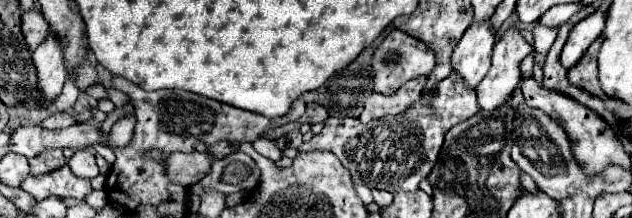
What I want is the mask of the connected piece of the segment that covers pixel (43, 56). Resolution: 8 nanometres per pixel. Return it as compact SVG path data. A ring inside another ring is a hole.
M49 33L43 43L33 51L33 61L39 73L39 89L43 89L43 97L53 101L65 83L65 59L63 59L63 43L55 33Z

